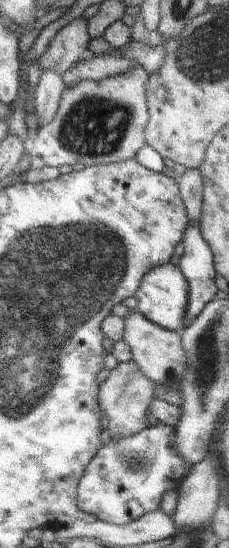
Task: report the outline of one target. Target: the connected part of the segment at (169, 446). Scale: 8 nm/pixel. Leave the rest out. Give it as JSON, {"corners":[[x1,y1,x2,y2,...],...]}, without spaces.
{"corners":[[157,422,157,425,149,424,129,437,112,439,97,450,78,481,79,509,92,514,97,520,125,526,139,519,143,514,157,511,163,493,171,489,177,490,189,475,192,467,193,465,185,461,178,453,176,428,161,422]]}

